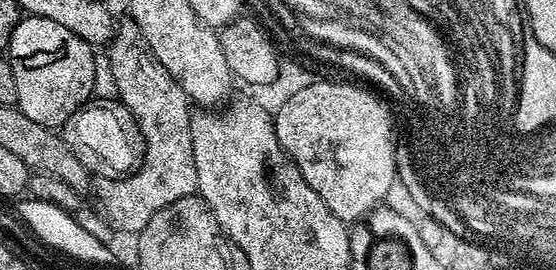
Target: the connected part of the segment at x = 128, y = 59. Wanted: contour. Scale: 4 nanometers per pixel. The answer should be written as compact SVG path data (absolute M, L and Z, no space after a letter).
M132 17L118 22L115 34L107 47L111 59L115 83L120 89L133 87L133 99L137 102L135 111L143 117L145 133L145 161L136 171L124 177L94 178L91 195L97 198L101 211L121 231L140 233L171 201L197 191L197 170L195 153L191 141L191 121L193 115L189 107L191 100L176 81L176 77L153 55L142 40L141 31Z

